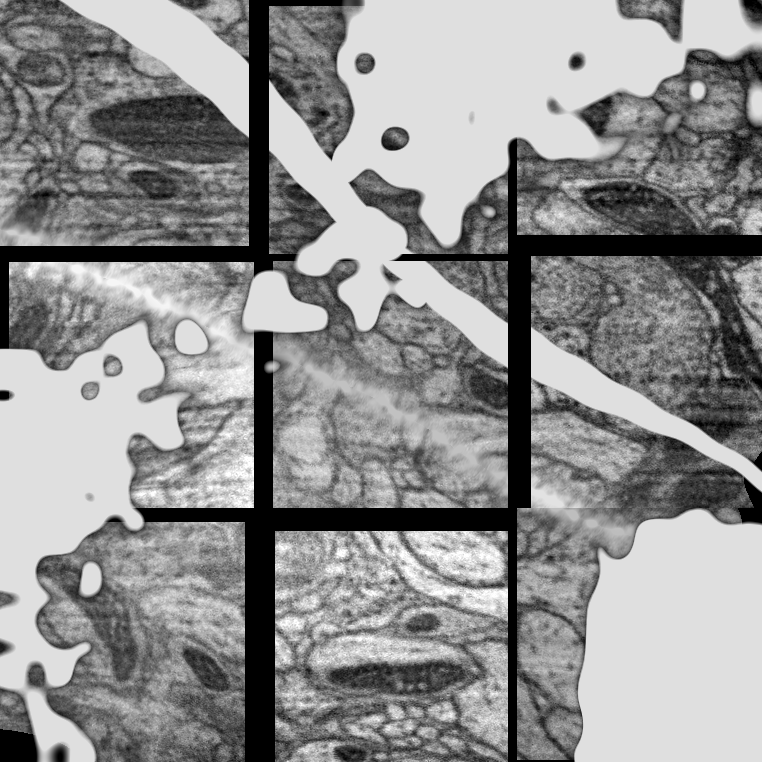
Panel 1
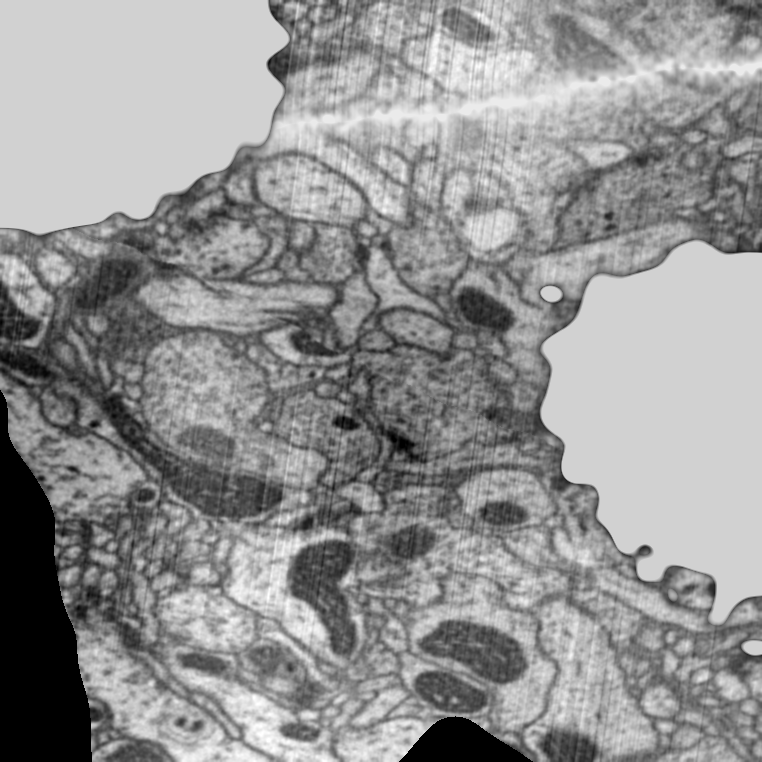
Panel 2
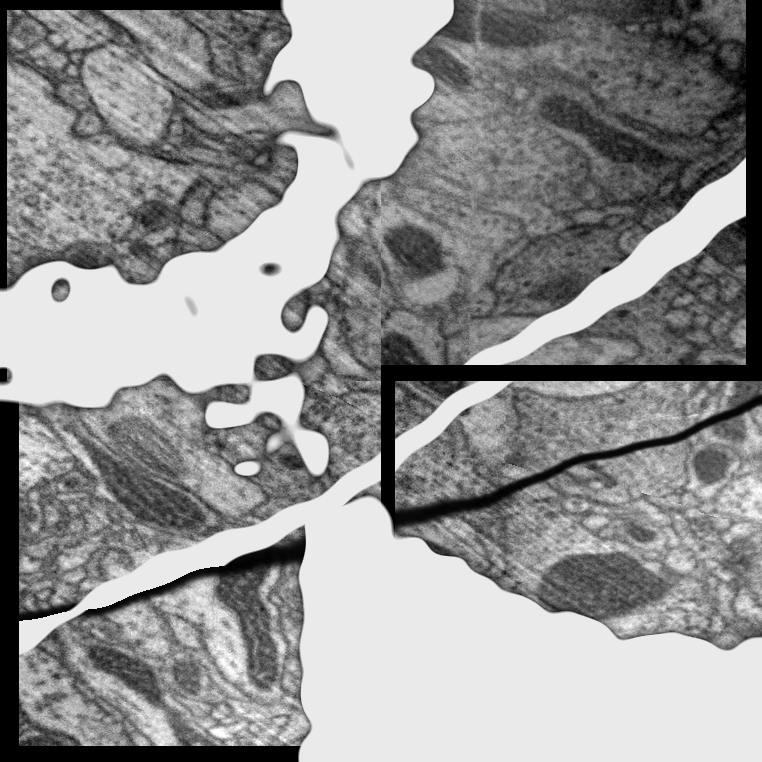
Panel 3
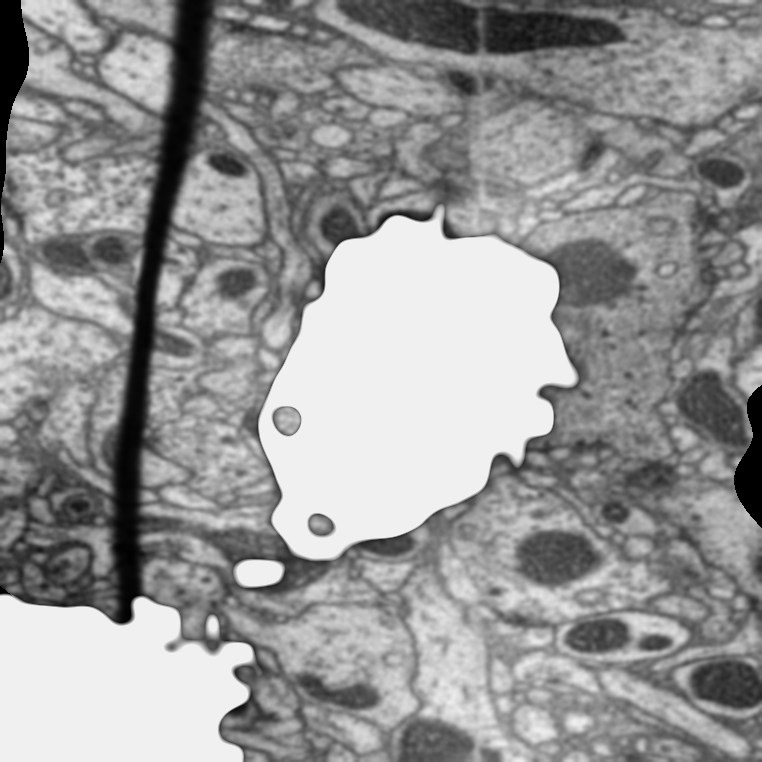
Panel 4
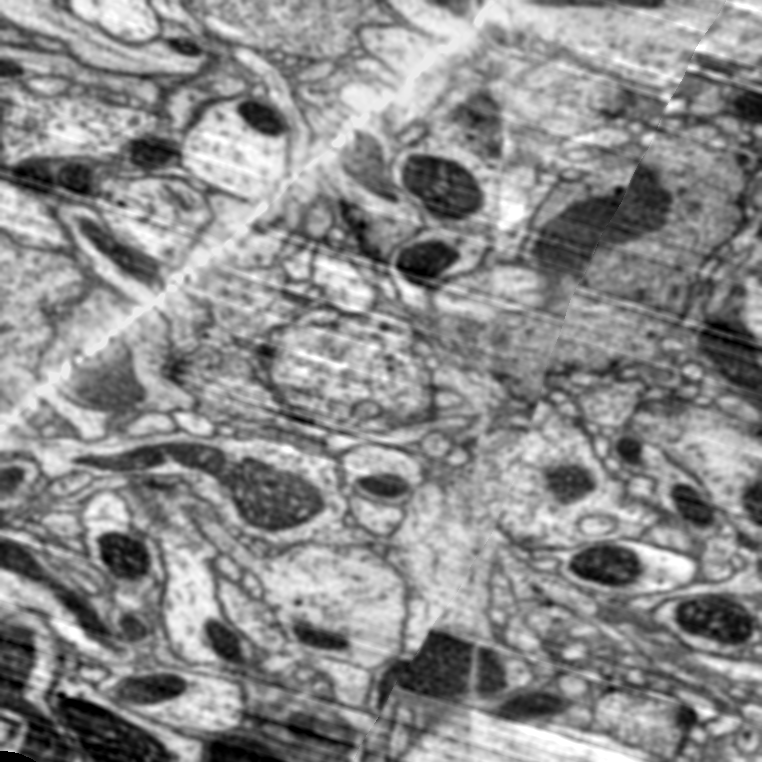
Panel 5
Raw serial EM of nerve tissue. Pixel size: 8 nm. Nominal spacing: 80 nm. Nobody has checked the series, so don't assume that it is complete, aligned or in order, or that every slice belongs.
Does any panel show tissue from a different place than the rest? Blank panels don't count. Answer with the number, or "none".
none

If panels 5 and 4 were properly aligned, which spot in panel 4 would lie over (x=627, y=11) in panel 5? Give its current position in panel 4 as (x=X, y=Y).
(x=594, y=48)

